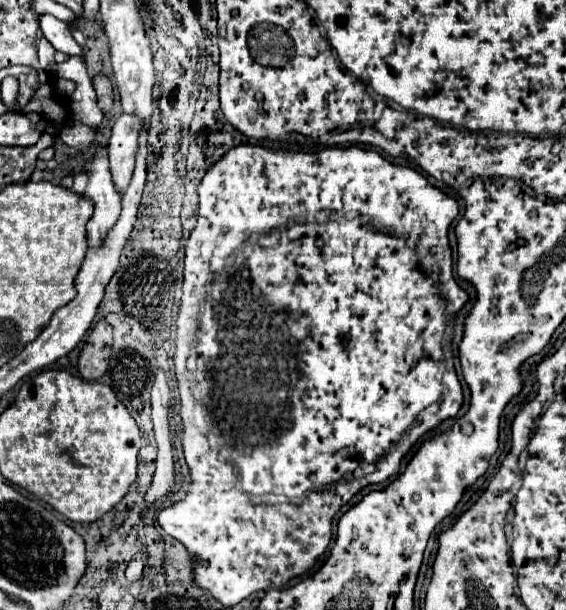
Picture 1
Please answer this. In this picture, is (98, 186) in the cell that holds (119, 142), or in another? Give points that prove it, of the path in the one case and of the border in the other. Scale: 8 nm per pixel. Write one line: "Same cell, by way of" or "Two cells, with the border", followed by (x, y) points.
Two cells, with the border (106, 147), (106, 149), (108, 150), (109, 168), (112, 174), (113, 184), (115, 185), (116, 191), (120, 192), (122, 195)

